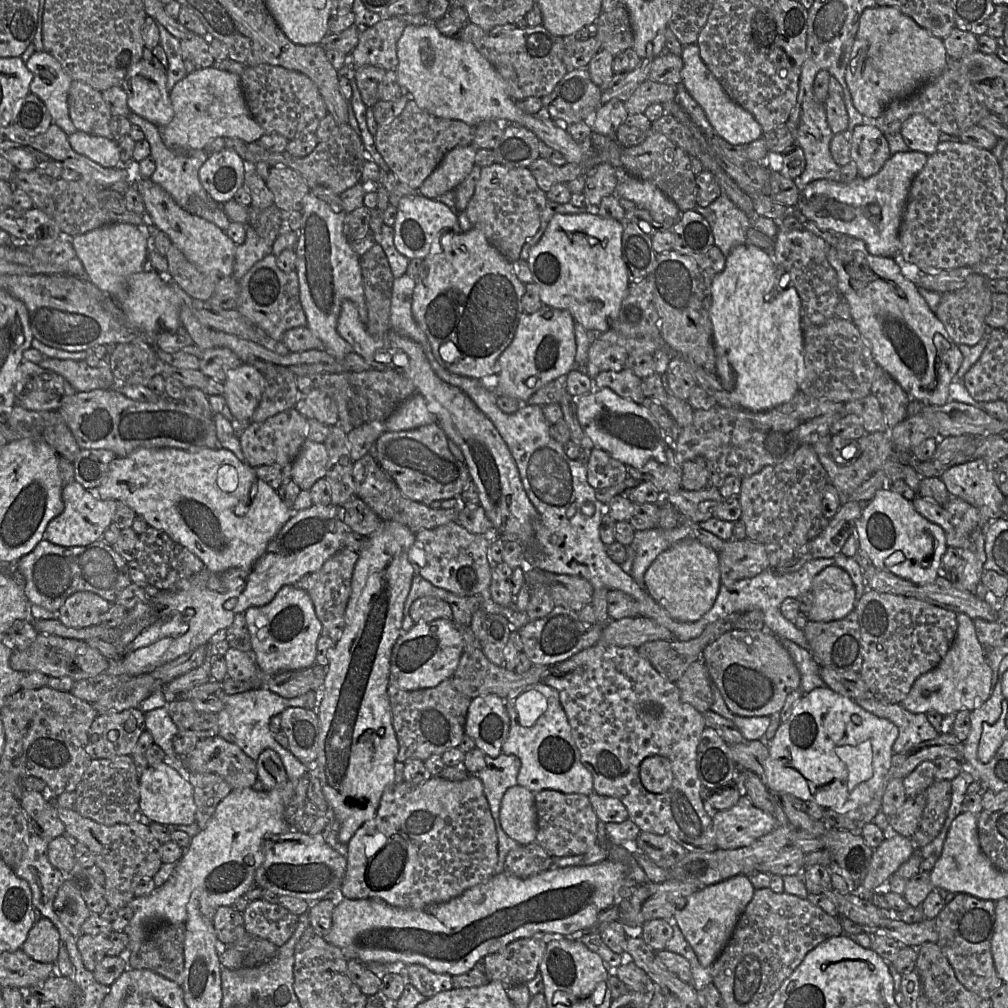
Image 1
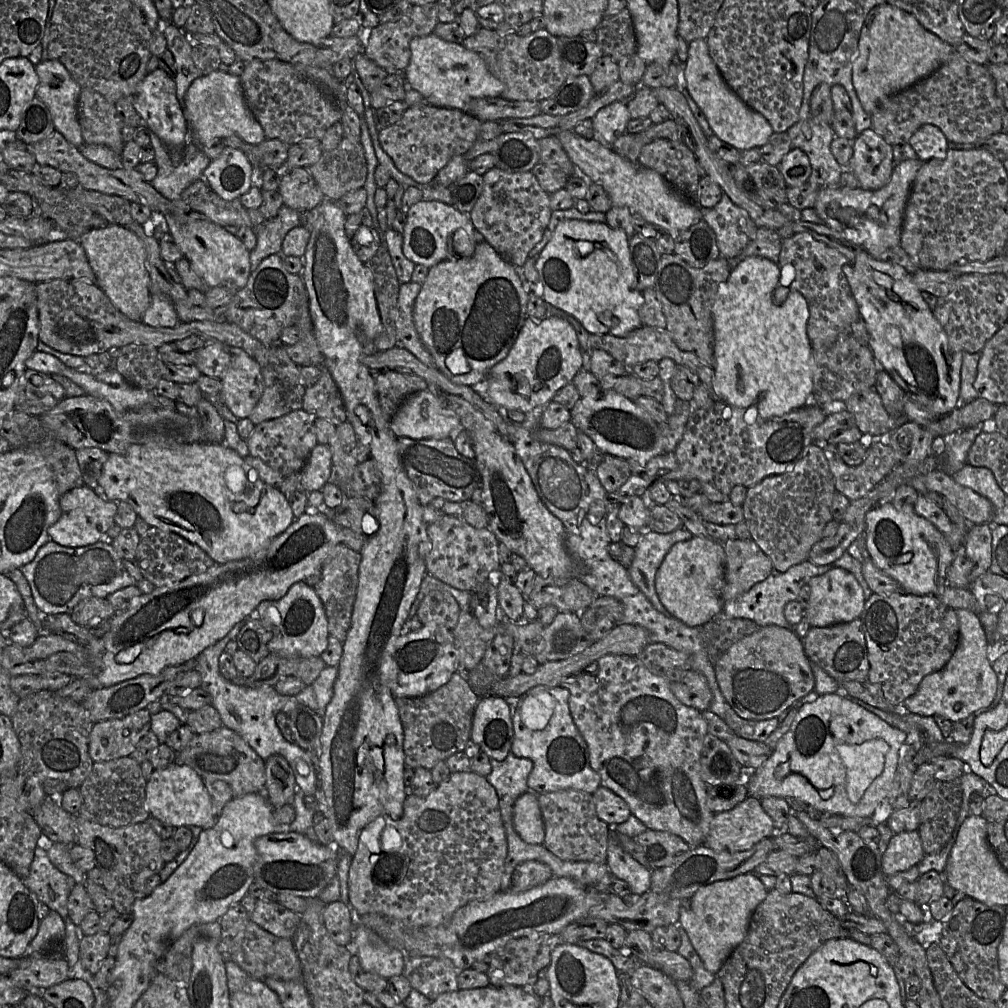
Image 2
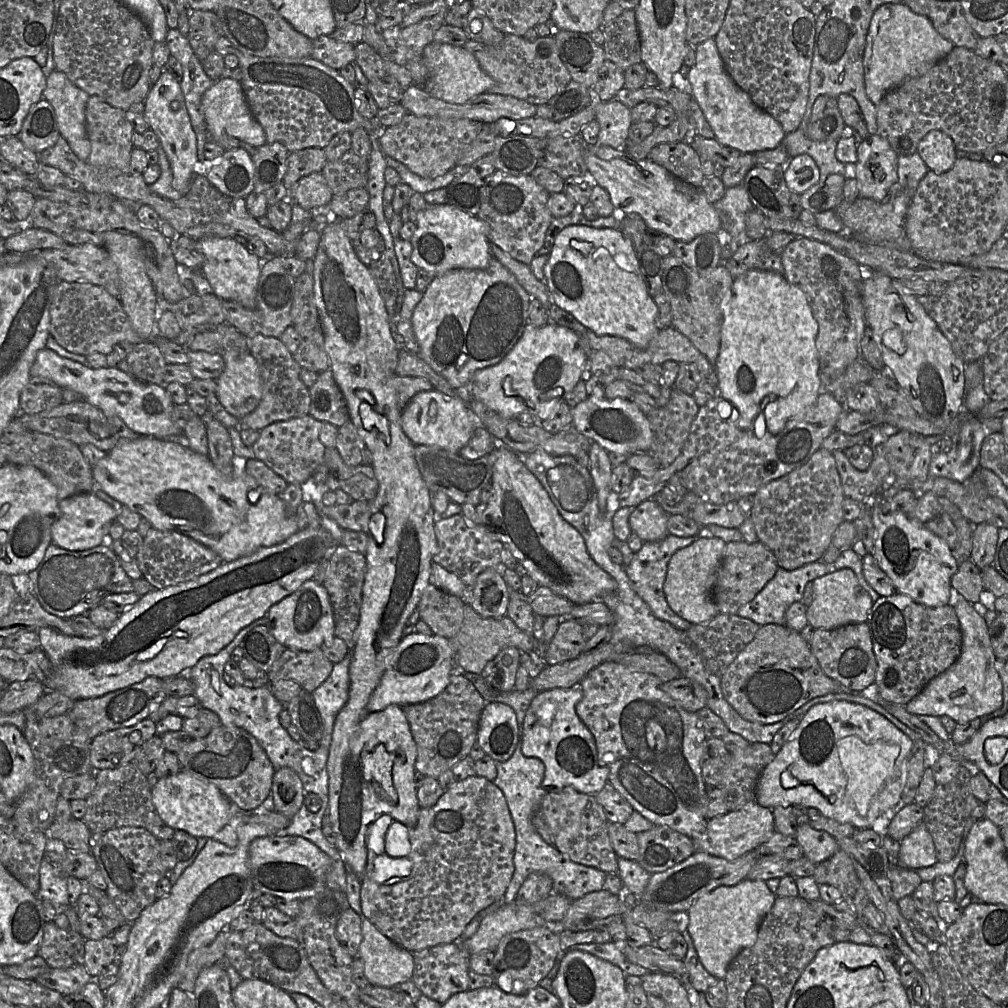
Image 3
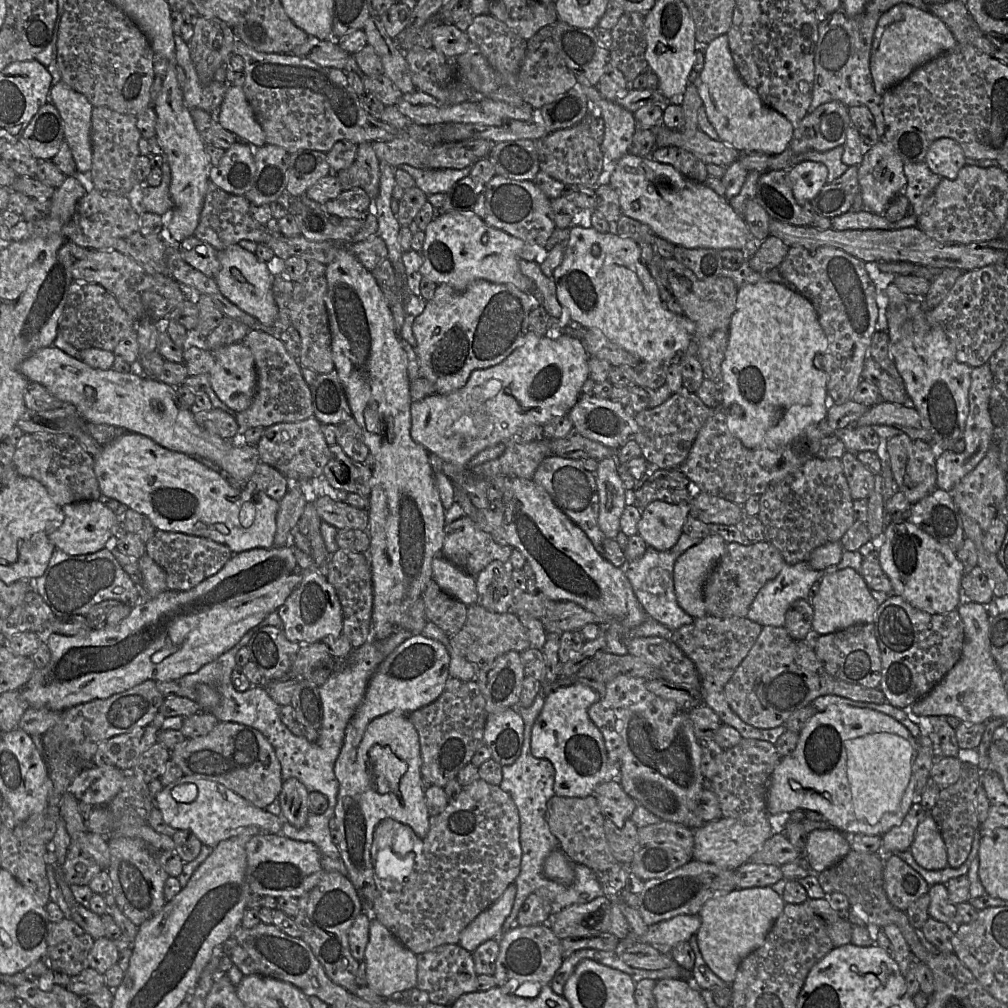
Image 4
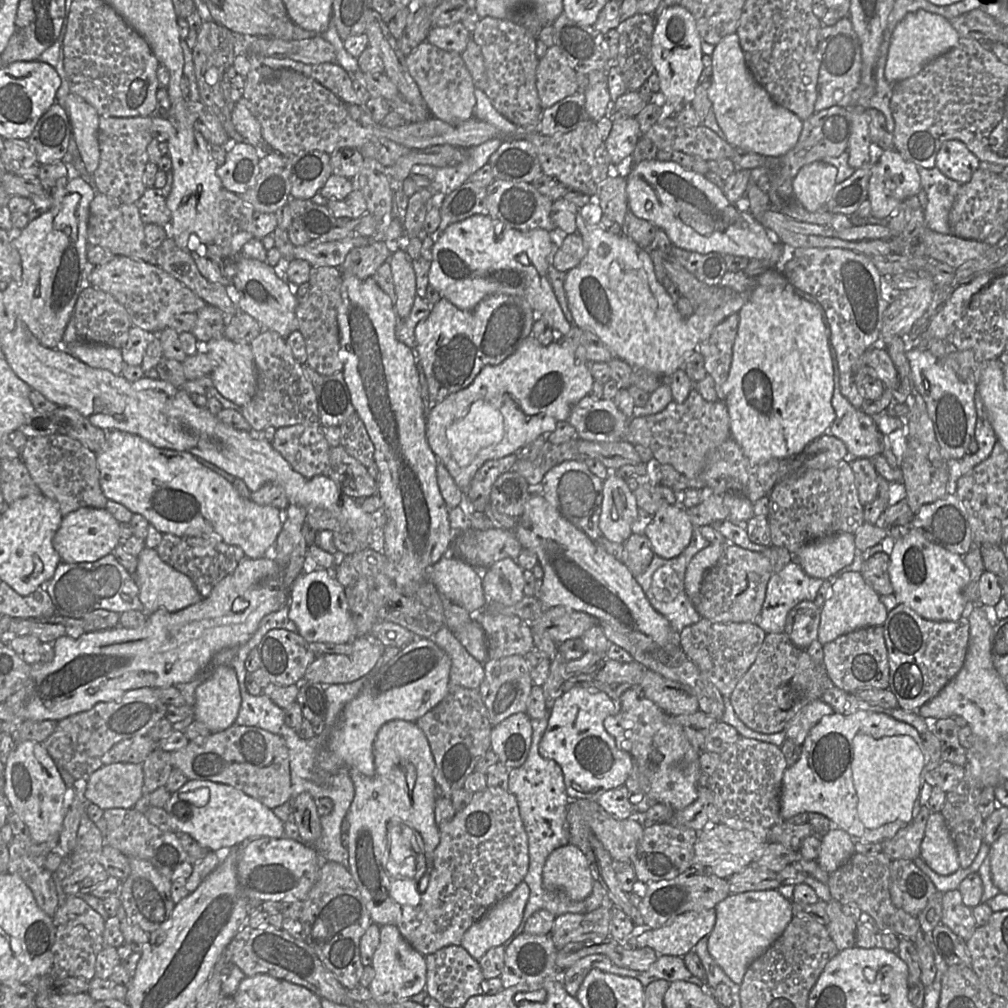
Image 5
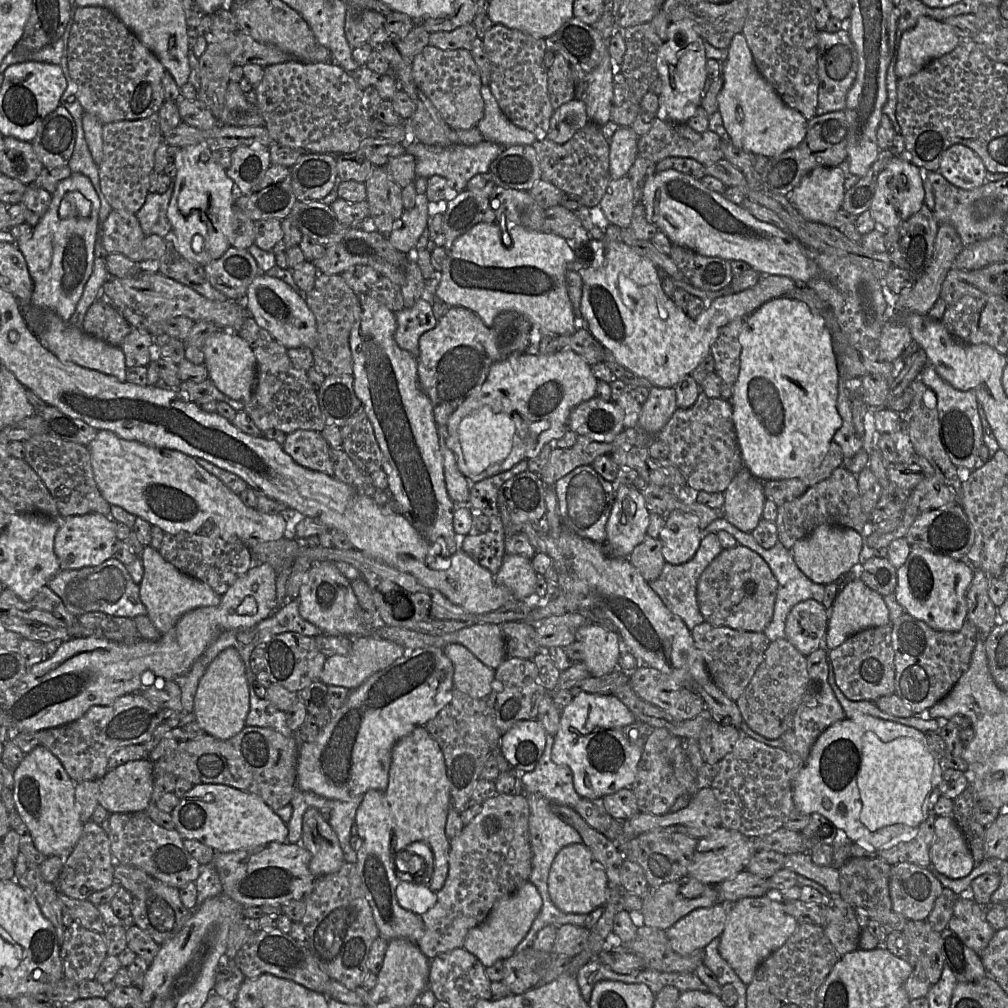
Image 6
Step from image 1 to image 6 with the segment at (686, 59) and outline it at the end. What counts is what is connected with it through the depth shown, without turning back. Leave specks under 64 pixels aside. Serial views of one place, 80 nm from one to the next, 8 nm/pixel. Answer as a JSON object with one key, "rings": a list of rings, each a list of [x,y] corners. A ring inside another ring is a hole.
{"rings":[[[738,33],[732,38],[726,50],[725,60],[721,61],[721,76],[724,83],[717,95],[718,112],[730,137],[730,143],[744,151],[771,158],[797,147],[803,141],[808,121],[797,110],[788,107],[759,73],[746,38],[742,33]]]}

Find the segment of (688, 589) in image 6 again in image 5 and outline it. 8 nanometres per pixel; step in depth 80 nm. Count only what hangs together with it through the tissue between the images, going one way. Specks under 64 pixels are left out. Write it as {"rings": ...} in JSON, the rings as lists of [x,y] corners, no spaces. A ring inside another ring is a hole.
{"rings":[[[694,527],[691,542],[678,557],[664,559],[655,555],[646,571],[635,577],[653,608],[669,621],[677,633],[702,618],[685,591],[685,573],[691,559],[709,545],[710,542]]]}

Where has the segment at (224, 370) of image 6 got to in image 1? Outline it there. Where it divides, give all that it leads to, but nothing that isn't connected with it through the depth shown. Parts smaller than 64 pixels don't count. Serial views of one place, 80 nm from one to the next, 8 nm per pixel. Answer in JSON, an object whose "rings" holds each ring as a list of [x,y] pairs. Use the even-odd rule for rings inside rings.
{"rings":[[[242,363],[227,372],[223,385],[223,397],[234,418],[249,421],[262,399],[263,374],[254,366]]]}

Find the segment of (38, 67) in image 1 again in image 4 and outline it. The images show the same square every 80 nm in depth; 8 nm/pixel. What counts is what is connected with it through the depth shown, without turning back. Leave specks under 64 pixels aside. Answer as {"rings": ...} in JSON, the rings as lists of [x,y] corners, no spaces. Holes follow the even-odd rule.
{"rings":[[[62,80],[53,84],[49,101],[57,108],[79,174],[90,175],[92,167],[91,119],[93,105]]]}

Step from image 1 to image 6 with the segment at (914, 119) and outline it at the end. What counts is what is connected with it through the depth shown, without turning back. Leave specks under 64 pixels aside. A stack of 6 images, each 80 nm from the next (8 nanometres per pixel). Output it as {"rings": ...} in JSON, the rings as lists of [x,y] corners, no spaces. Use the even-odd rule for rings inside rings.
{"rings":[[[954,144],[945,151],[937,171],[952,184],[967,190],[982,186],[988,172],[981,157],[963,144]]]}

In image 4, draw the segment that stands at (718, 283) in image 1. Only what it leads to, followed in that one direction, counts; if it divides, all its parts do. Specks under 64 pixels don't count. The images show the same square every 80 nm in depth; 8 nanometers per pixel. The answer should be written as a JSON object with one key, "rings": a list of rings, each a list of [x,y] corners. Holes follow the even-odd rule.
{"rings":[[[759,282],[738,288],[736,307],[731,316],[728,331],[728,345],[721,364],[723,377],[721,402],[724,406],[731,407],[730,415],[727,419],[729,431],[738,438],[746,448],[780,449],[799,436],[806,428],[821,422],[825,418],[828,406],[831,404],[830,399],[828,399],[827,391],[828,375],[825,371],[815,367],[814,359],[817,355],[825,353],[828,347],[828,341],[813,304],[800,293],[794,285],[788,287],[777,282]]]}

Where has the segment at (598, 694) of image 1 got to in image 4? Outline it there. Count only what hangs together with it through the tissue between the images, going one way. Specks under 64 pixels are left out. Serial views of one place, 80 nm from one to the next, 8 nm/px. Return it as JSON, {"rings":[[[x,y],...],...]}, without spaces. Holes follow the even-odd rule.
{"rings":[[[619,675],[606,684],[605,693],[590,706],[588,715],[603,735],[608,757],[620,768],[618,781],[636,803],[663,821],[675,822],[692,829],[699,828],[698,804],[705,777],[701,770],[702,747],[695,736],[688,711],[664,700],[646,687],[646,679]]]}

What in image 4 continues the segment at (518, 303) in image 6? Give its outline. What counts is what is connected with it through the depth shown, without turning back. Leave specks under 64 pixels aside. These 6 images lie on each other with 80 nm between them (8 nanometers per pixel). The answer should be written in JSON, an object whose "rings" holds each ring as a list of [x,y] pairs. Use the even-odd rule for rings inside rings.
{"rings":[[[439,212],[427,225],[421,255],[421,273],[436,285],[445,284],[458,292],[473,282],[486,280],[497,284],[511,284],[533,295],[534,284],[520,270],[520,252],[525,242],[503,230],[492,227],[472,212]]]}

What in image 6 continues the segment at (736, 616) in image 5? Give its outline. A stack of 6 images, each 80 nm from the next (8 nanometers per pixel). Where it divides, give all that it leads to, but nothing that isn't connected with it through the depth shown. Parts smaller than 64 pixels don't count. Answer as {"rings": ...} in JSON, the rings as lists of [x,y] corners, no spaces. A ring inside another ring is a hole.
{"rings":[[[742,545],[723,549],[701,574],[697,583],[697,603],[704,620],[746,632],[764,632],[771,622],[778,582],[767,562]]]}

